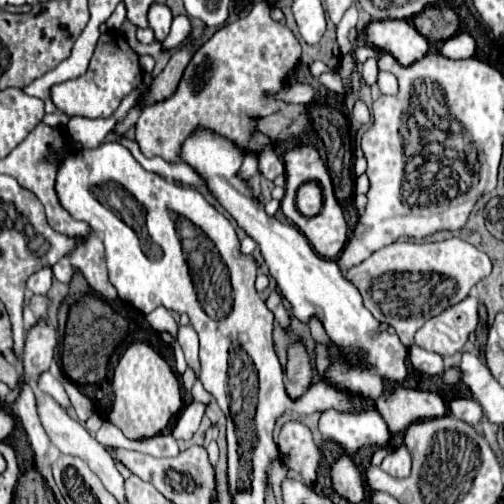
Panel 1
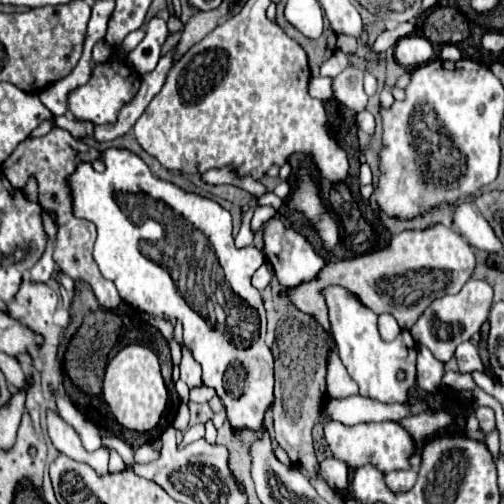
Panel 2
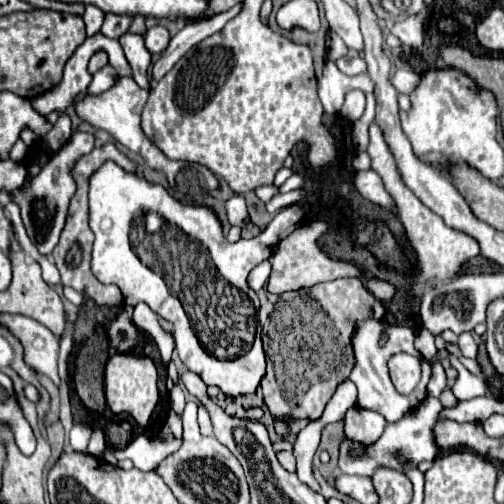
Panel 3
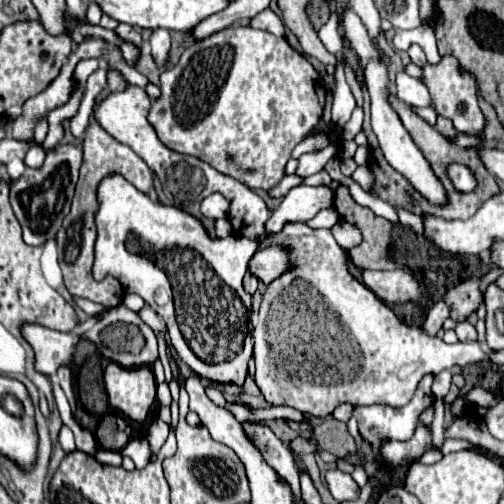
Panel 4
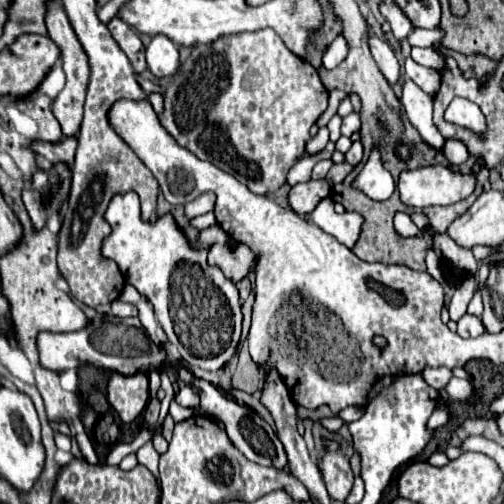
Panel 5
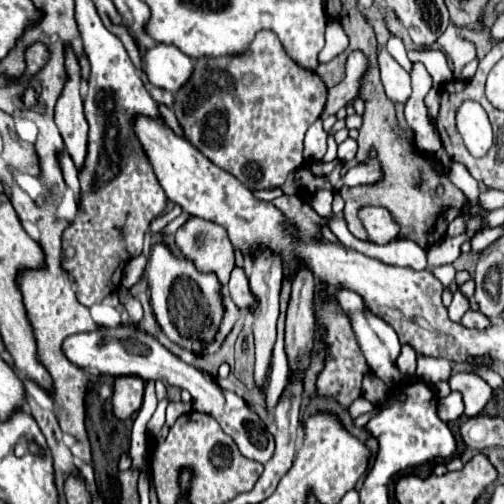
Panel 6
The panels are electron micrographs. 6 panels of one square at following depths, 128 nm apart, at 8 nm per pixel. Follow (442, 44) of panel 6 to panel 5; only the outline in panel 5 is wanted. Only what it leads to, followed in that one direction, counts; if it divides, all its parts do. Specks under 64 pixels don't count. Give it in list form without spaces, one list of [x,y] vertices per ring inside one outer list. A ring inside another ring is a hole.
[[[415,28],[407,39],[411,47],[417,46],[425,48],[440,41],[443,36],[444,31],[441,28],[436,28],[434,30]]]

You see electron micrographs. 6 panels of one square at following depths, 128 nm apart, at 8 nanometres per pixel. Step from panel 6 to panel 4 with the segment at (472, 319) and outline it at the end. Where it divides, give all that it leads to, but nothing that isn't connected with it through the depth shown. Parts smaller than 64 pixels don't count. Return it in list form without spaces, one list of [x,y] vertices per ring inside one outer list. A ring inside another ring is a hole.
[[[464,320],[464,322],[458,322],[456,324],[456,334],[462,342],[470,342],[470,340],[476,340],[476,328],[472,322]]]

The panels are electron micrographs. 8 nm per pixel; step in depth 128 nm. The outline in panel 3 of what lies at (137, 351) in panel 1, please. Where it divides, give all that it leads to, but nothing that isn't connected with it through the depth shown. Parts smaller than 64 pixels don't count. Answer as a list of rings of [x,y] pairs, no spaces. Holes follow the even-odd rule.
[[[114,354],[106,364],[106,378],[104,378],[106,402],[114,414],[126,412],[130,414],[140,426],[146,426],[158,400],[158,372],[150,358],[134,356],[134,354]]]

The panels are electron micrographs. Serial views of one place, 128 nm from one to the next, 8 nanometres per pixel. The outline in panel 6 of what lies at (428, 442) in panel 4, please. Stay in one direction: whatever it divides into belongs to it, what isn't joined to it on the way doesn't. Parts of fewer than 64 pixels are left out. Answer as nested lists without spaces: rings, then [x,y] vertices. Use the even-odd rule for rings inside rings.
[[[450,392],[446,398],[438,398],[438,416],[444,422],[460,418],[464,412],[464,402],[460,392]]]

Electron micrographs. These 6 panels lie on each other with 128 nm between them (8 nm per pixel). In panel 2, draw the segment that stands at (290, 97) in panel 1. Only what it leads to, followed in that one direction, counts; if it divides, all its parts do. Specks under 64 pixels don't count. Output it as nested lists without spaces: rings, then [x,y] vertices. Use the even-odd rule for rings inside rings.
[[[312,78],[310,80],[310,94],[318,100],[334,100],[334,90],[332,90],[332,78]]]

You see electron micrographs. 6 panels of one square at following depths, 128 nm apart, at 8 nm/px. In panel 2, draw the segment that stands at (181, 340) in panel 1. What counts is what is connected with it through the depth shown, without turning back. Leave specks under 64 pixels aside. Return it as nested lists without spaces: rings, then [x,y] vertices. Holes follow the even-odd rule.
[[[182,350],[180,378],[188,384],[188,388],[202,386],[202,368],[200,368],[198,362],[194,362],[194,358],[192,358],[192,354],[188,350]]]

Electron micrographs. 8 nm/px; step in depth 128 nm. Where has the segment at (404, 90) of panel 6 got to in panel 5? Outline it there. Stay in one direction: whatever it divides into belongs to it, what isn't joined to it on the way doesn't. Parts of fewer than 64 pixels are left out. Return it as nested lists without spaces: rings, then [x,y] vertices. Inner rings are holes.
[[[370,34],[370,50],[372,50],[372,56],[374,56],[380,72],[390,82],[390,86],[398,84],[400,82],[400,64],[396,60],[392,48],[384,40],[380,40],[378,36]]]

